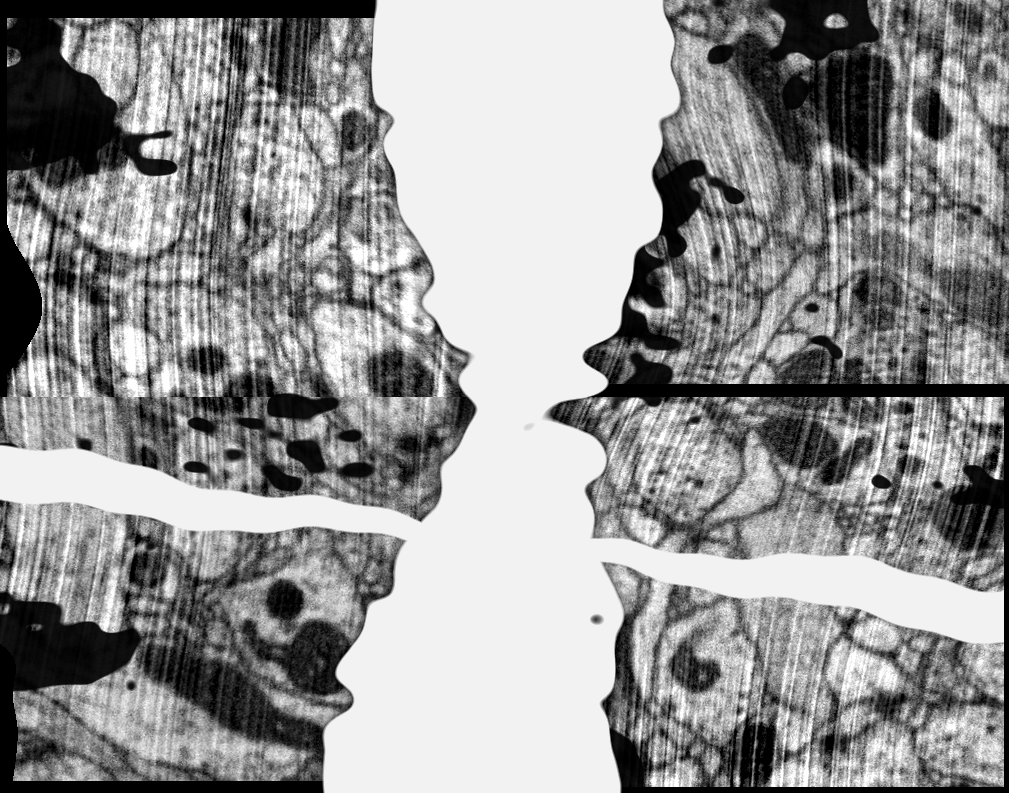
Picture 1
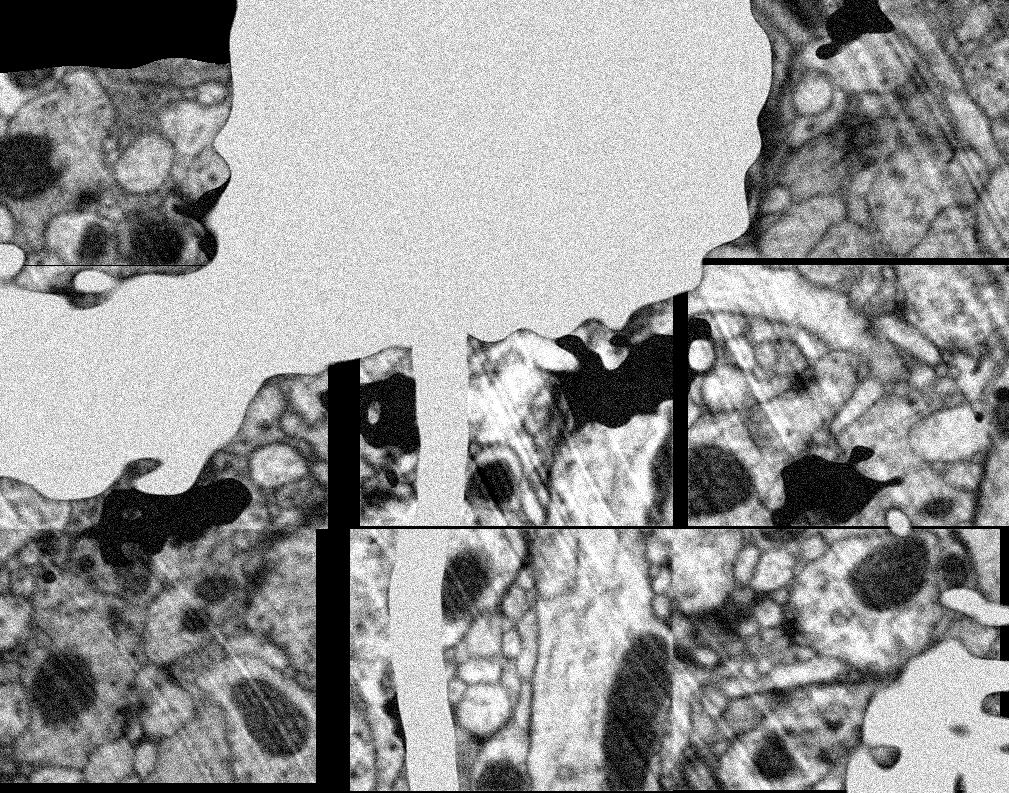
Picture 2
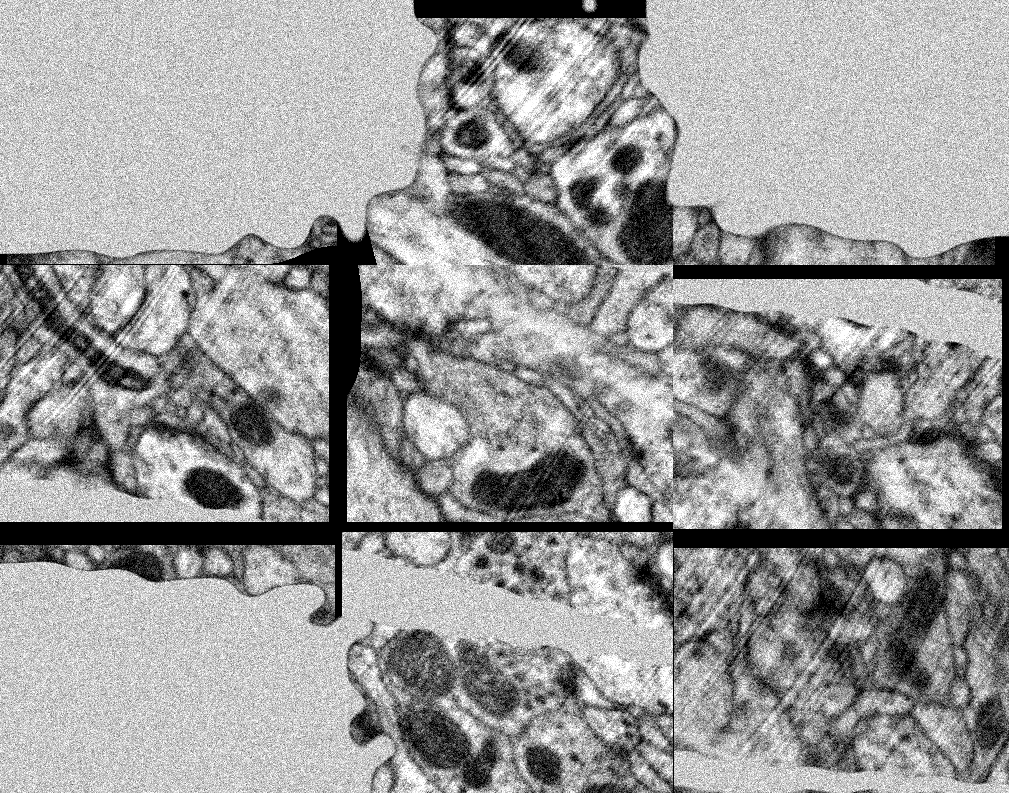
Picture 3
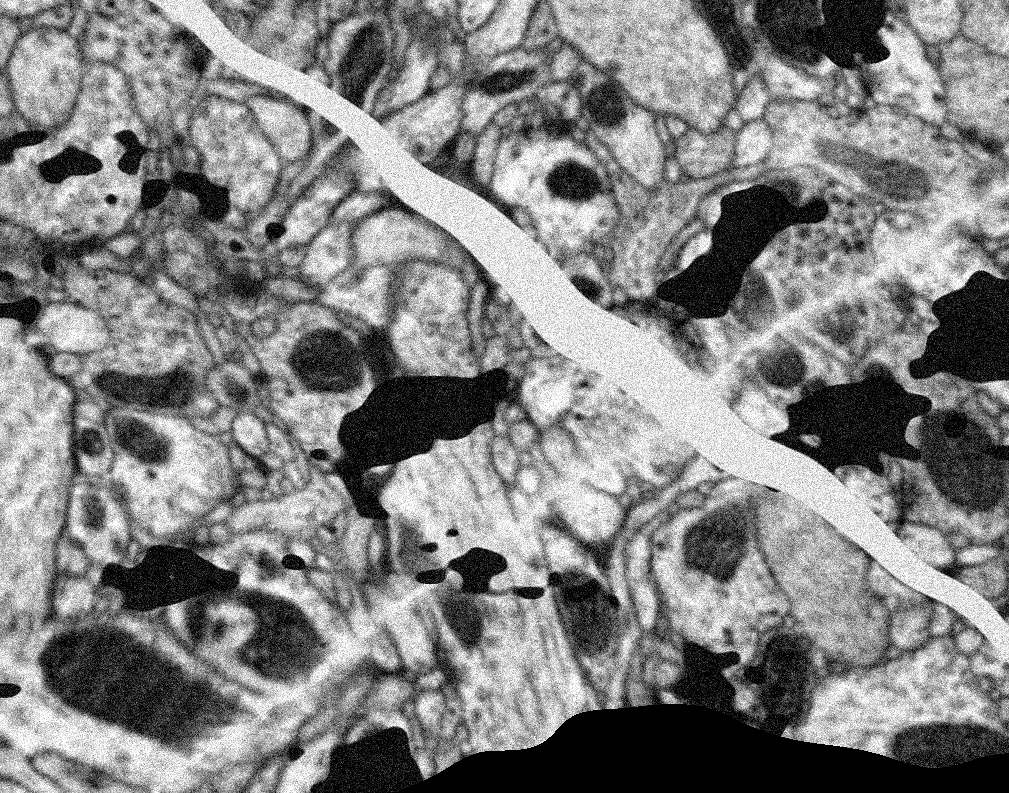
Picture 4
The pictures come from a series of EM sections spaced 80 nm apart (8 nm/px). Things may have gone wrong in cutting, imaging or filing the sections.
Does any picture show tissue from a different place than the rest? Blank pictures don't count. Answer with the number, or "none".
none

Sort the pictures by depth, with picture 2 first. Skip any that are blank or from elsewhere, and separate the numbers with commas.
2, 4, 3, 1

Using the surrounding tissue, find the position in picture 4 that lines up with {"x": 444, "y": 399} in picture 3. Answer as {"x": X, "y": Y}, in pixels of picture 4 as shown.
{"x": 81, "y": 309}

